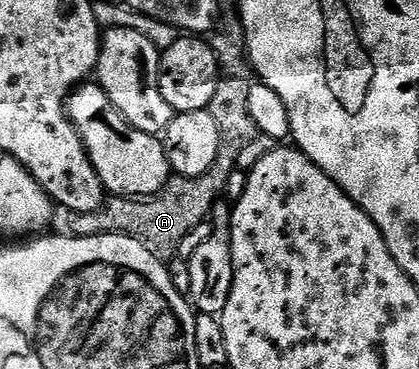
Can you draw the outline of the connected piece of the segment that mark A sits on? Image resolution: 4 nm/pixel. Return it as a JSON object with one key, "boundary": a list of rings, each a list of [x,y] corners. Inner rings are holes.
{"boundary":[[[238,17],[226,18],[222,19],[221,25],[209,38],[219,65],[217,96],[213,96],[209,107],[217,120],[217,129],[221,132],[221,148],[217,152],[213,168],[209,168],[209,172],[205,172],[200,178],[172,177],[167,187],[151,198],[112,197],[102,208],[91,214],[75,215],[71,210],[56,209],[53,214],[54,229],[59,229],[56,231],[66,231],[63,229],[68,226],[71,229],[68,231],[77,238],[124,234],[145,244],[145,248],[149,248],[149,252],[153,252],[153,256],[157,256],[162,262],[170,263],[178,255],[182,242],[192,237],[194,230],[206,218],[208,221],[217,203],[226,195],[229,178],[239,169],[237,156],[241,156],[241,148],[245,148],[245,144],[260,135],[257,124],[253,124],[253,116],[249,116],[249,92],[253,85],[253,71],[251,58],[247,54],[243,24]]]}

